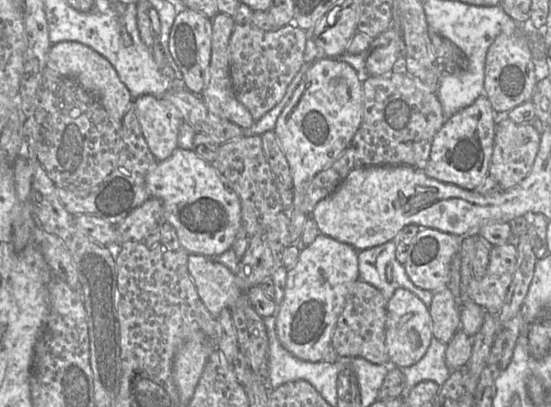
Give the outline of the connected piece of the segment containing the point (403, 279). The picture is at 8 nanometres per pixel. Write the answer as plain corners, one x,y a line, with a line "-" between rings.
398,239
358,252
359,279
376,287
388,301
398,288
415,294
427,307
434,292
420,289
408,278
404,266
395,257

